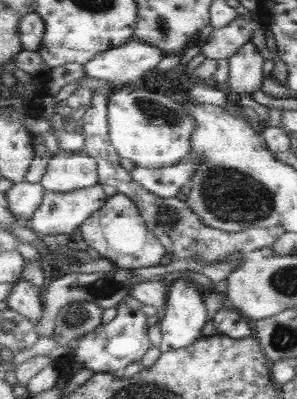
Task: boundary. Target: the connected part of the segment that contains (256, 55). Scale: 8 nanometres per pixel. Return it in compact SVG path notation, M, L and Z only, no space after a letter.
M249 42L239 49L235 55L229 58L230 78L225 89L231 96L235 97L239 93L259 91L263 85L263 61L265 57L259 53L257 47Z

